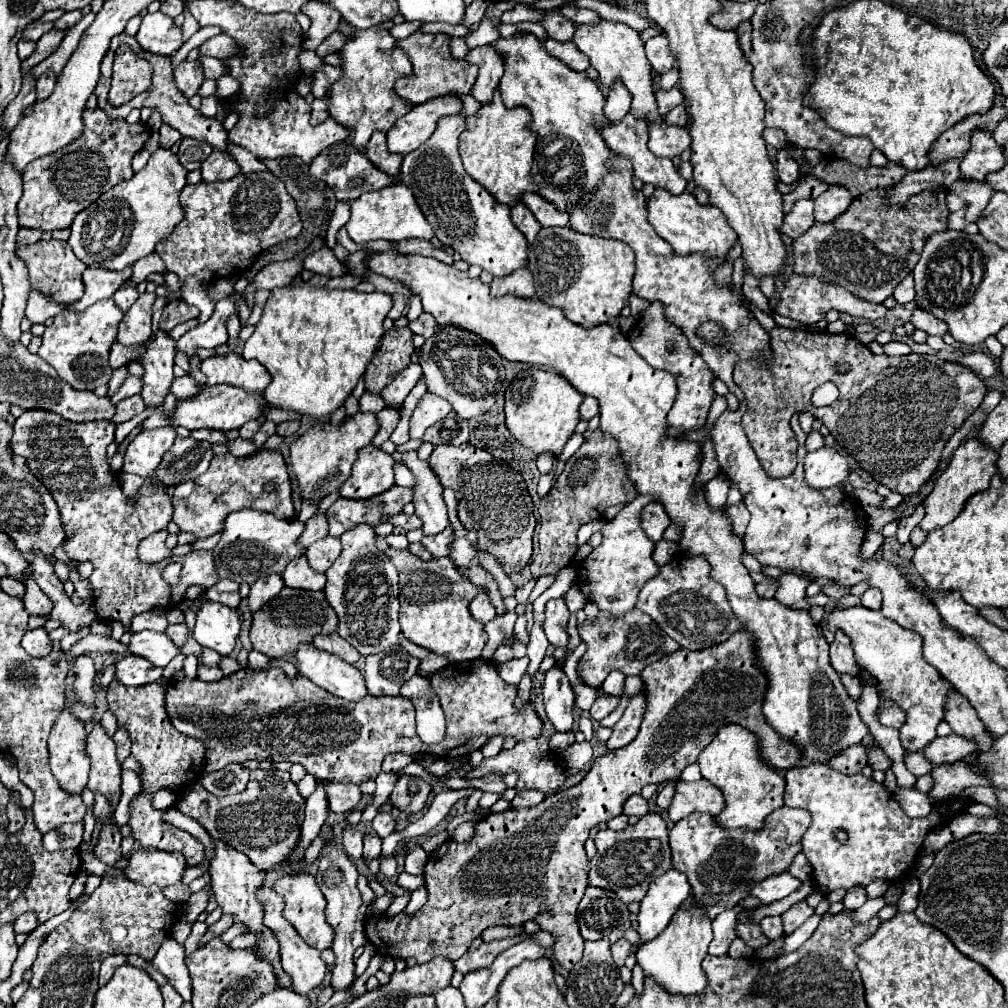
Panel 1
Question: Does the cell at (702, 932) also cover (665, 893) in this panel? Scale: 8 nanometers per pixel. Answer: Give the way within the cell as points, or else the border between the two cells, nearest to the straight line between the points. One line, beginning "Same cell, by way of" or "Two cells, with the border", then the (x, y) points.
Two cells, with the border (642, 944), (656, 939), (664, 931), (664, 928), (668, 927), (680, 906), (691, 897)

